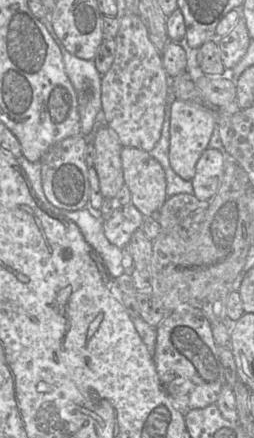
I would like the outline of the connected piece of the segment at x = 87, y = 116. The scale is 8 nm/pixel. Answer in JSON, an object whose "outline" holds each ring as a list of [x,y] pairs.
{"outline":[[[48,17],[39,20],[61,50],[65,72],[77,93],[81,134],[87,137],[88,142],[92,142],[95,119],[97,113],[102,109],[102,75],[97,71],[94,60],[80,59],[66,50]]]}

